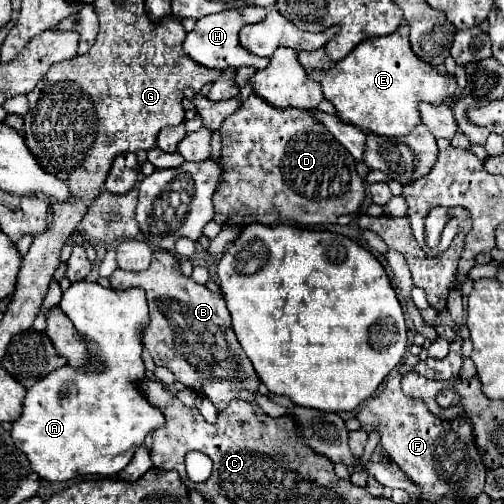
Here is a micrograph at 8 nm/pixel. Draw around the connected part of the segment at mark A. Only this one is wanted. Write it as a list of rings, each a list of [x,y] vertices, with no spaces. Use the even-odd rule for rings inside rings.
[[[82,280],[74,282],[62,294],[60,308],[88,342],[90,356],[98,362],[104,362],[104,380],[38,380],[38,384],[34,384],[26,394],[22,416],[12,422],[12,438],[18,448],[28,456],[32,470],[44,480],[60,482],[86,474],[112,476],[118,474],[132,460],[134,450],[144,442],[148,434],[166,424],[166,418],[160,408],[152,406],[138,388],[146,378],[142,350],[144,332],[150,324],[148,302],[142,288],[112,290],[100,286],[98,282]]]

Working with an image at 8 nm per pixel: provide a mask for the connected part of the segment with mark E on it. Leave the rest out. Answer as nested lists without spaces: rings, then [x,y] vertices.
[[[400,24],[396,32],[380,38],[368,38],[358,44],[346,58],[332,64],[330,70],[312,70],[312,80],[322,84],[324,98],[330,100],[340,120],[354,122],[364,132],[380,136],[406,136],[412,128],[422,122],[418,104],[444,104],[446,98],[454,96],[456,78],[440,74],[430,64],[422,62],[410,46],[408,24]]]

